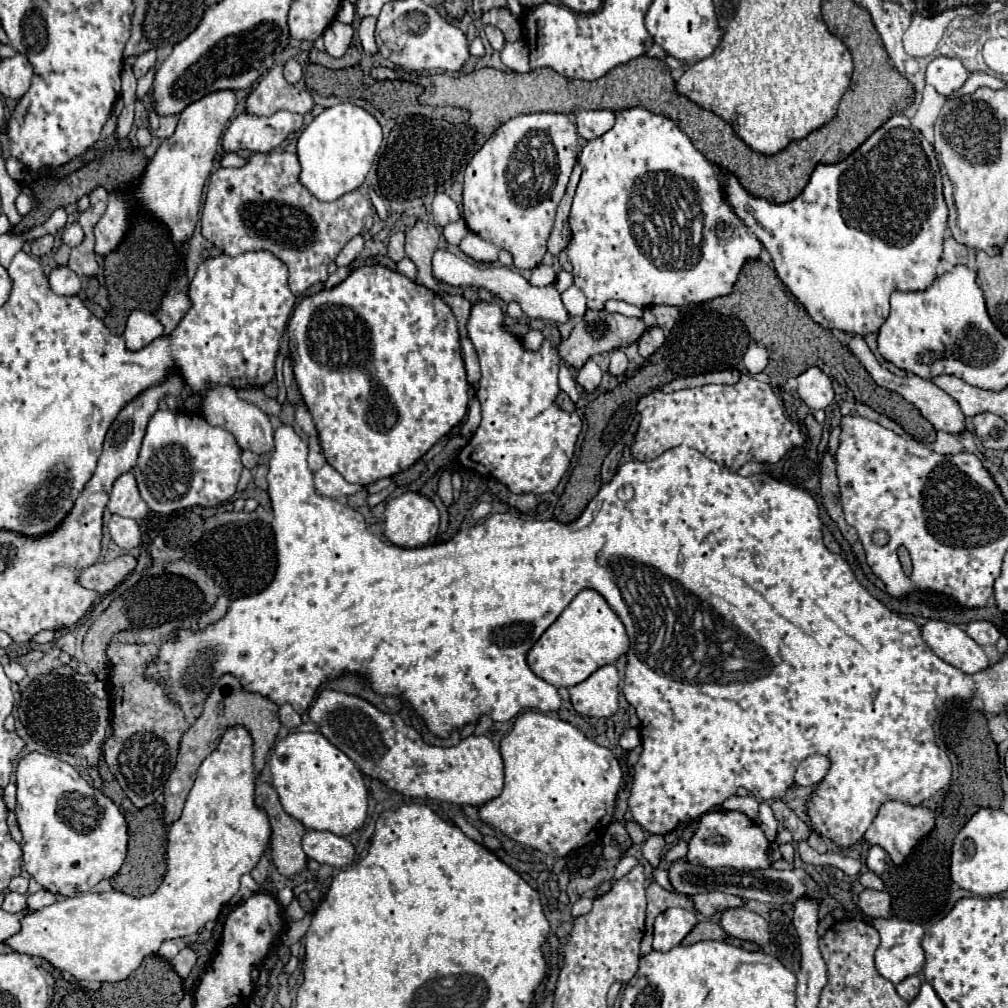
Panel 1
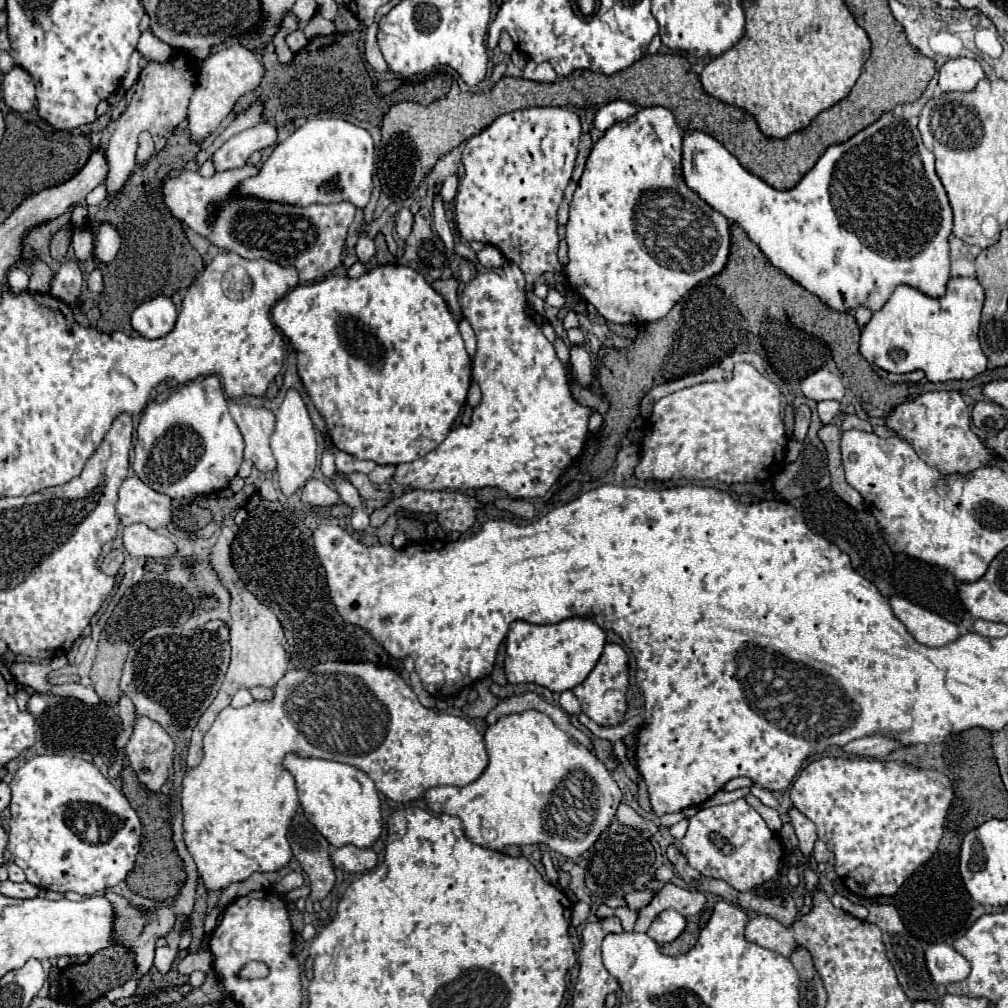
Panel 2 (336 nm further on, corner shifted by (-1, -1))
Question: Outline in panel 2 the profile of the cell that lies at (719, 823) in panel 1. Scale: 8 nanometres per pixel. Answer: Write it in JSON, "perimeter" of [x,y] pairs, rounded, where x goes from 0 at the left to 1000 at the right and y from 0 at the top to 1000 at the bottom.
{"perimeter":[[[739,793],[693,803],[684,813],[684,822],[674,840],[688,862],[699,870],[715,872],[731,884],[743,884],[749,878],[773,872],[773,854],[777,850],[773,828],[763,824],[757,811]]]}

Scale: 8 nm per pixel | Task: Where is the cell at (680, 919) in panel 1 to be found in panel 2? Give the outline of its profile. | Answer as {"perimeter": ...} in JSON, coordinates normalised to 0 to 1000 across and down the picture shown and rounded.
{"perimeter":[[[662,902],[662,904],[656,904],[650,910],[642,928],[648,934],[652,934],[654,938],[658,938],[658,936],[670,934],[678,926],[678,922],[680,922],[680,910],[674,908],[672,904],[668,904],[668,902]]]}

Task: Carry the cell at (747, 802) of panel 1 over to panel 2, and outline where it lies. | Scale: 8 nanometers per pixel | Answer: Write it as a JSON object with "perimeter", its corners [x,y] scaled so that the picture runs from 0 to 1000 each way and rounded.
{"perimeter":[[[745,787],[739,791],[739,795],[759,813],[759,816],[761,816],[761,820],[765,822],[765,824],[773,824],[775,822],[775,811],[773,811],[773,807],[769,805],[769,803],[765,803],[765,801],[759,801],[751,791],[747,791]]]}

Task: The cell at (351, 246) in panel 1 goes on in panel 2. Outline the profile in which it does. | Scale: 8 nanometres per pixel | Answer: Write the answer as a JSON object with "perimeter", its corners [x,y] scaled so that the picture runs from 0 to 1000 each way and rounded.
{"perimeter":[[[358,235],[358,237],[354,239],[352,249],[354,249],[356,259],[358,259],[358,261],[364,261],[364,259],[370,255],[370,251],[372,251],[372,241],[370,241],[370,237],[368,237],[368,235]]]}

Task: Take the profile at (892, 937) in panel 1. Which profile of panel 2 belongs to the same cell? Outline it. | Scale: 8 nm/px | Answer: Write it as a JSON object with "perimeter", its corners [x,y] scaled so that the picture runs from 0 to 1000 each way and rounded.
{"perimeter":[[[926,936],[918,943],[922,965],[926,967],[926,975],[941,977],[955,973],[961,967],[961,953],[951,947],[939,936]]]}

